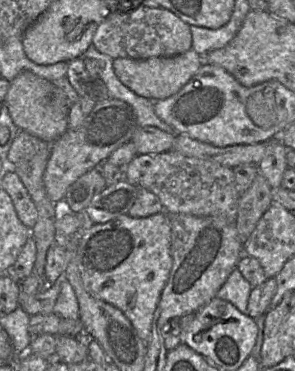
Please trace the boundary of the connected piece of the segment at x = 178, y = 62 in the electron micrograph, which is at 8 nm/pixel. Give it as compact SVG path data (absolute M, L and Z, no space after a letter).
M191 49L172 57L115 58L113 69L119 80L133 92L152 101L158 101L176 94L198 72L203 63L203 57Z

